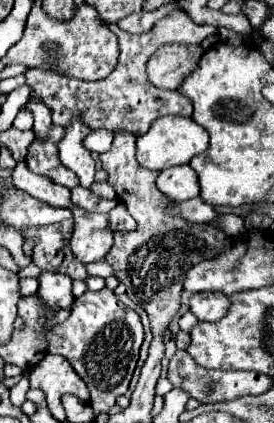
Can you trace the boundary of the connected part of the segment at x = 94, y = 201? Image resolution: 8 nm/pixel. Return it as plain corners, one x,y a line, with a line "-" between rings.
76,187
72,191
72,201
74,205
86,209
86,211
92,211
92,213
108,213
118,201
108,201
108,199
102,199
98,195
94,195
90,189
86,187

